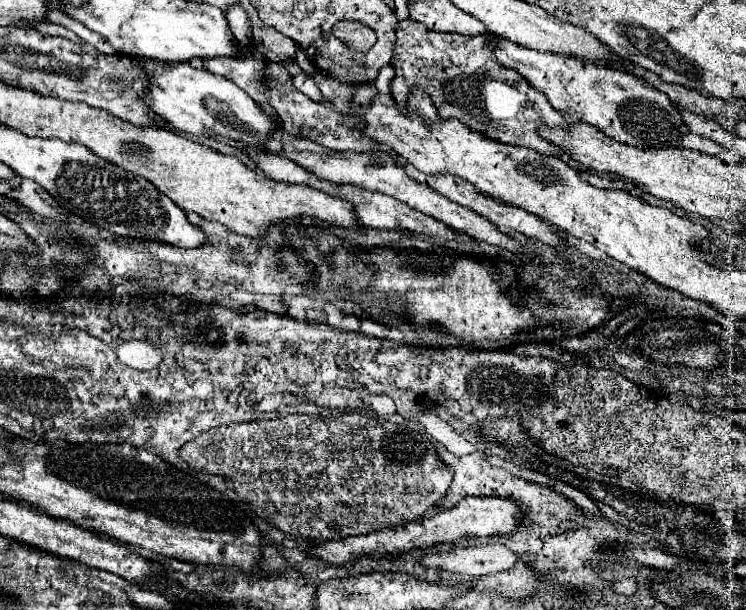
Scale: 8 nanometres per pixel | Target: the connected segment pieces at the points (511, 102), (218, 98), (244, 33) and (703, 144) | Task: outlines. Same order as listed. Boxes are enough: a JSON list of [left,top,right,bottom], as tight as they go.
[[390,19,566,155],[138,57,274,147],[228,5,252,45],[682,133,728,155]]

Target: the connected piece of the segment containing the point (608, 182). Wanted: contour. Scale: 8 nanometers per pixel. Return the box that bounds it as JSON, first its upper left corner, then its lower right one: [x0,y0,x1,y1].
[588,173,624,189]

